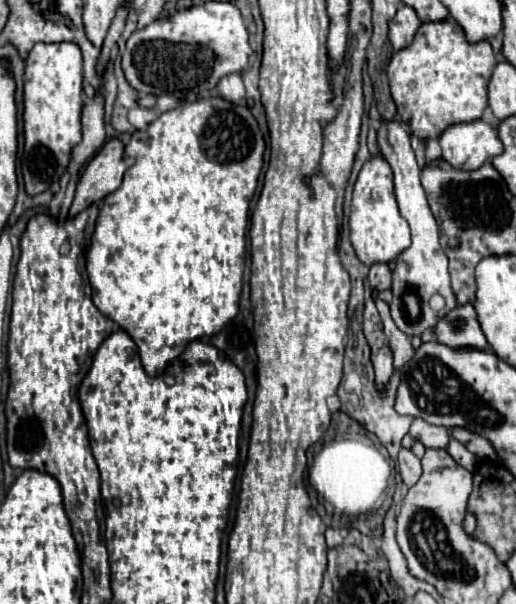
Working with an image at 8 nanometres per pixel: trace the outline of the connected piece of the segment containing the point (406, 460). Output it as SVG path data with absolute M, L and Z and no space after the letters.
M402 448L400 454L398 454L398 466L400 466L400 476L402 476L402 482L410 488L418 482L420 474L422 474L422 466L420 466L420 460L412 454L412 450L406 450Z

